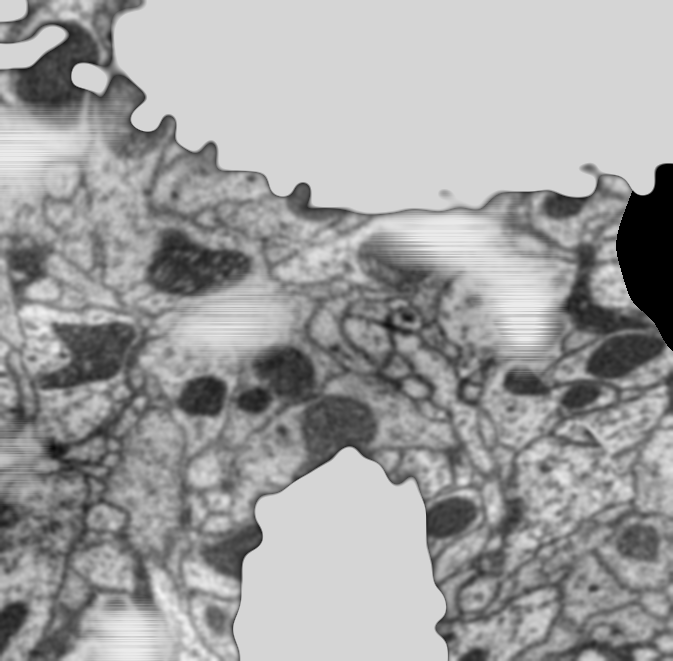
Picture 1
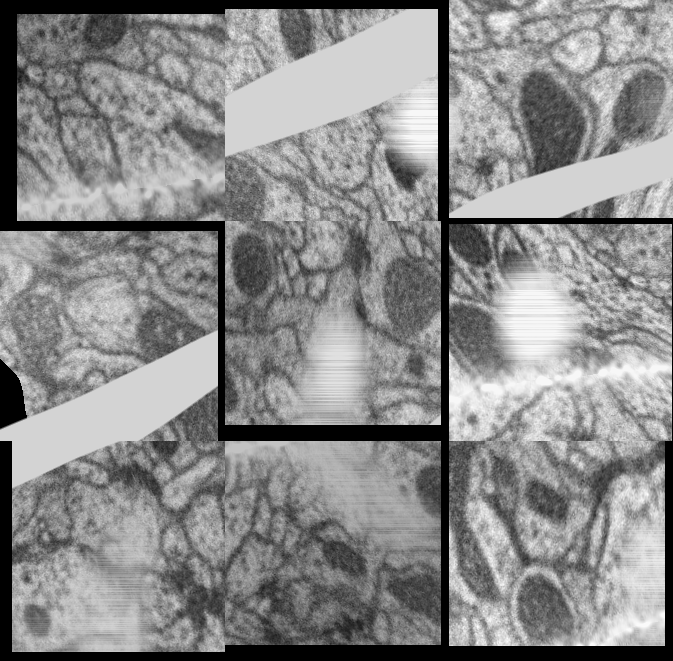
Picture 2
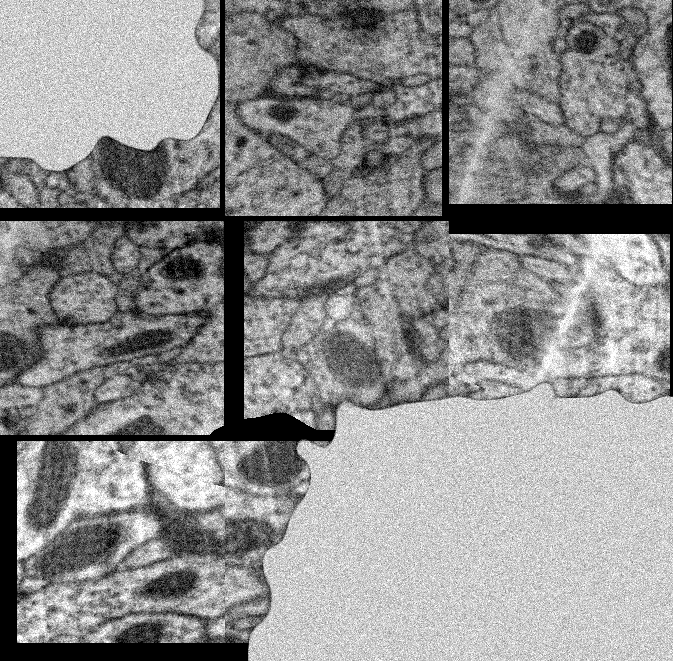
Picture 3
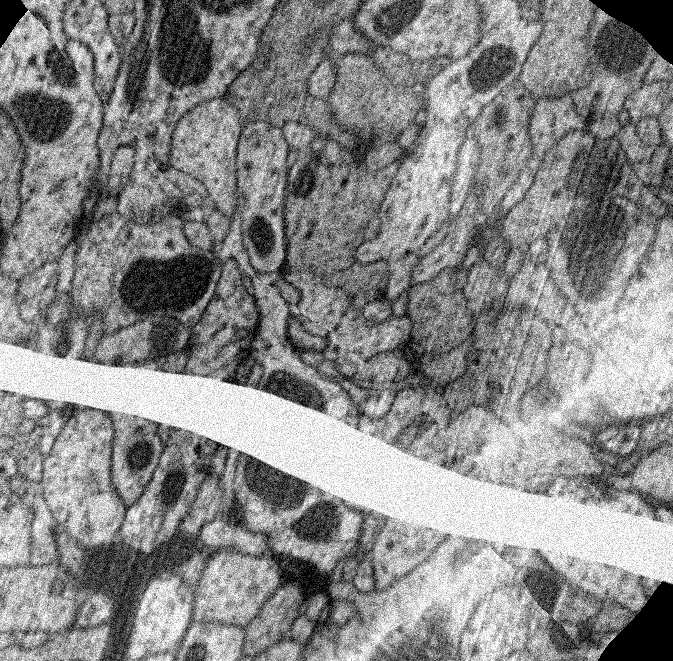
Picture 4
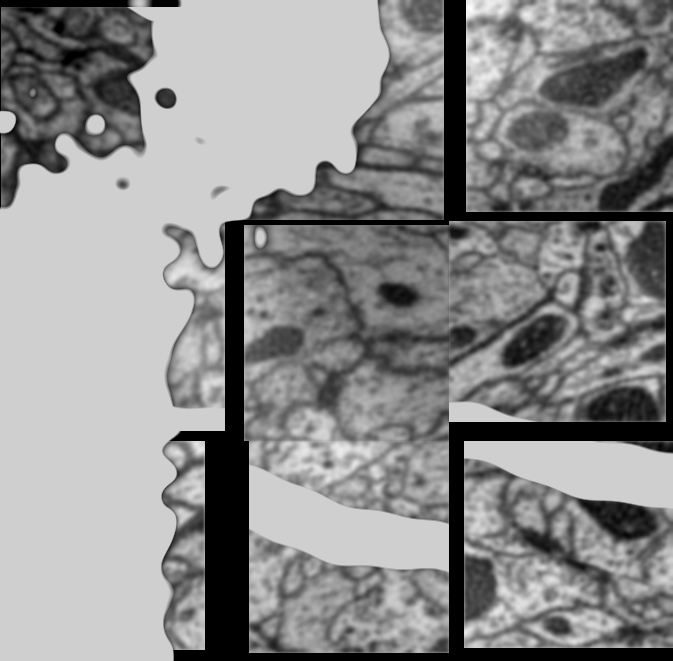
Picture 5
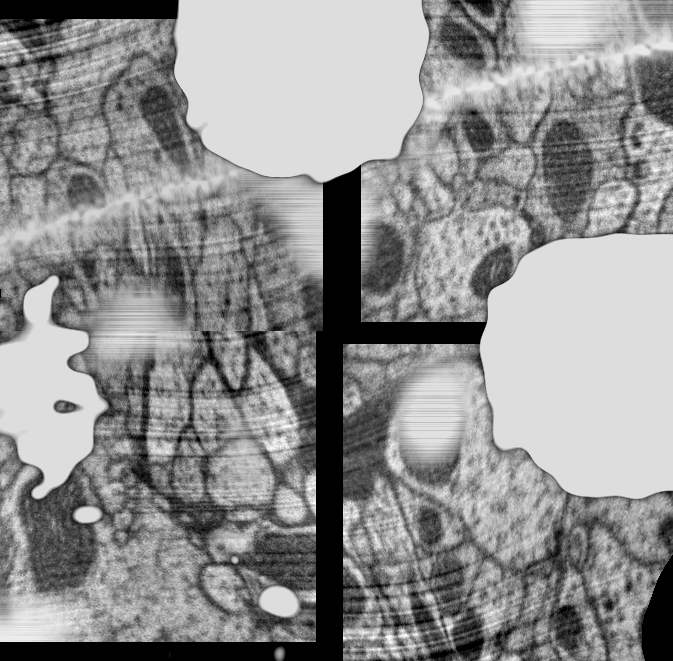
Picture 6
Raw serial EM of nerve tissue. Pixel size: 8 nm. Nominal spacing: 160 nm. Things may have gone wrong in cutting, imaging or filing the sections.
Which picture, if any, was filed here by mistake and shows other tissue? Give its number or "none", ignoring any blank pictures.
none

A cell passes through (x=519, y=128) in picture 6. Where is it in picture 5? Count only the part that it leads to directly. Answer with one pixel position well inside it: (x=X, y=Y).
(x=216, y=388)

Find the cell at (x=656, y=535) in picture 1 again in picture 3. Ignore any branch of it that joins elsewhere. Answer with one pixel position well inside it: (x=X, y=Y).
(x=402, y=276)

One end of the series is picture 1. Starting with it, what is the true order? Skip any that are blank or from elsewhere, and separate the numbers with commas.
1, 2, 3, 4, 5, 6

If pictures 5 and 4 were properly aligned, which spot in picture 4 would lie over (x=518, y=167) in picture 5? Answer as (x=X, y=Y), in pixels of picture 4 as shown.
(x=582, y=128)

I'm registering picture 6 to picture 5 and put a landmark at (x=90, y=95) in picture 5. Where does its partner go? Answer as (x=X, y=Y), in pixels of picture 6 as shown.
(x=576, y=213)

